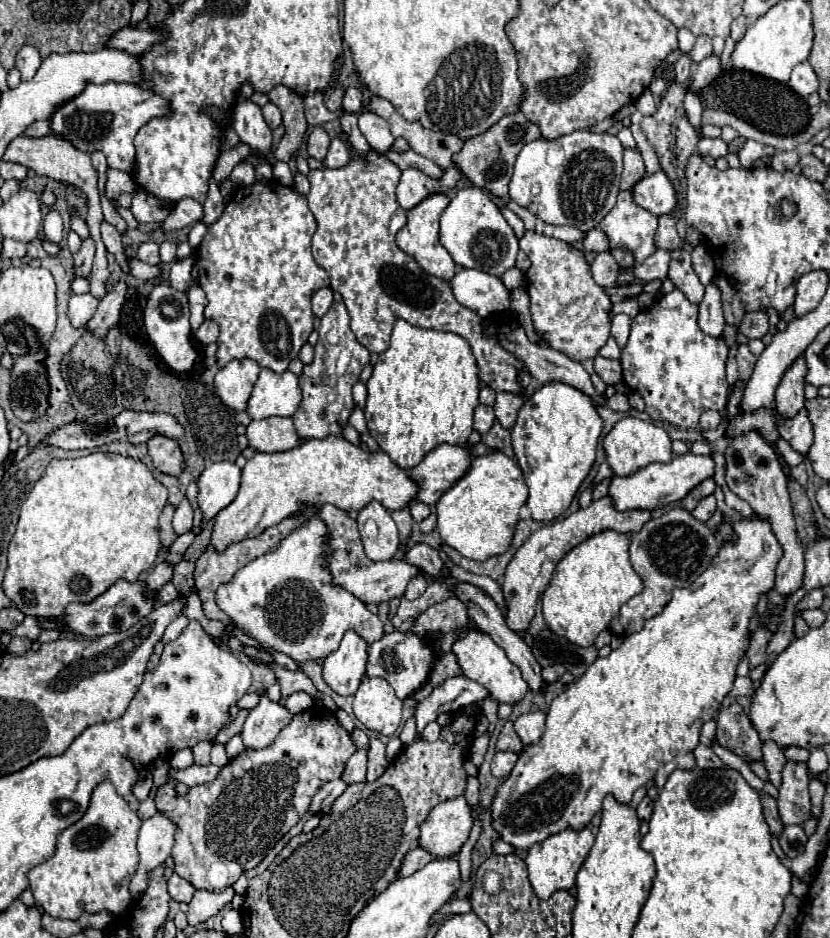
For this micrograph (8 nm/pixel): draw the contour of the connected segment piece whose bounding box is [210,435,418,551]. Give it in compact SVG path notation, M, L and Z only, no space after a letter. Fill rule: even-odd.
M340 435L302 441L296 449L284 453L256 453L242 469L242 485L238 497L216 515L212 545L226 549L230 543L256 537L264 529L292 517L304 505L332 503L342 511L360 511L372 499L388 511L402 509L416 495L416 483L404 469L394 465L386 453L368 453L348 443Z

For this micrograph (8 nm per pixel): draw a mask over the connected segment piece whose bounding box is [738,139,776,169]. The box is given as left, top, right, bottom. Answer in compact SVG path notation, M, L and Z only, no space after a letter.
M746 141L746 145L740 149L740 153L738 153L738 157L740 157L740 163L746 167L746 169L750 169L752 165L754 165L754 161L756 159L760 159L760 157L772 157L776 153L776 149L774 147L770 147L770 145L762 145L762 143L756 143L756 141Z

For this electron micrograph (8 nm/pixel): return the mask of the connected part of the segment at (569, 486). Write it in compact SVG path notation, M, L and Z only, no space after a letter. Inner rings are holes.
M546 383L538 387L518 411L518 421L512 427L512 447L518 459L520 469L524 471L526 485L530 489L528 495L528 509L534 521L552 521L560 517L572 503L578 487L586 479L594 459L596 459L596 445L602 433L602 419L596 413L596 405L590 397L576 391L564 383Z

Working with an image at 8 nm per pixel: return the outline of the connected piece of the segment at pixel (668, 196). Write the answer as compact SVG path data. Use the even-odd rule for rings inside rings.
M664 171L646 175L632 187L634 203L652 215L668 215L676 207L676 191Z

